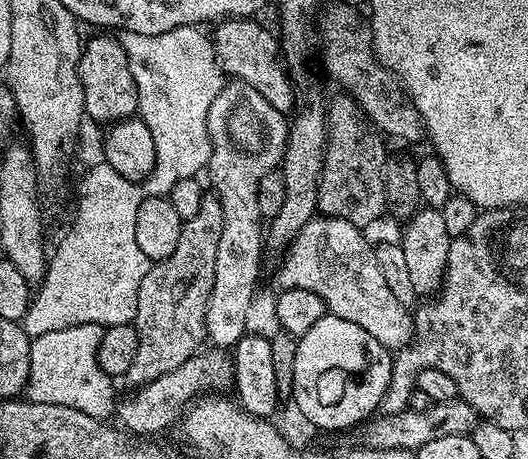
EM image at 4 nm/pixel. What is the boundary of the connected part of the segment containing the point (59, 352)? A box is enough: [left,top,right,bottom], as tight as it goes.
[26,323,117,418]

